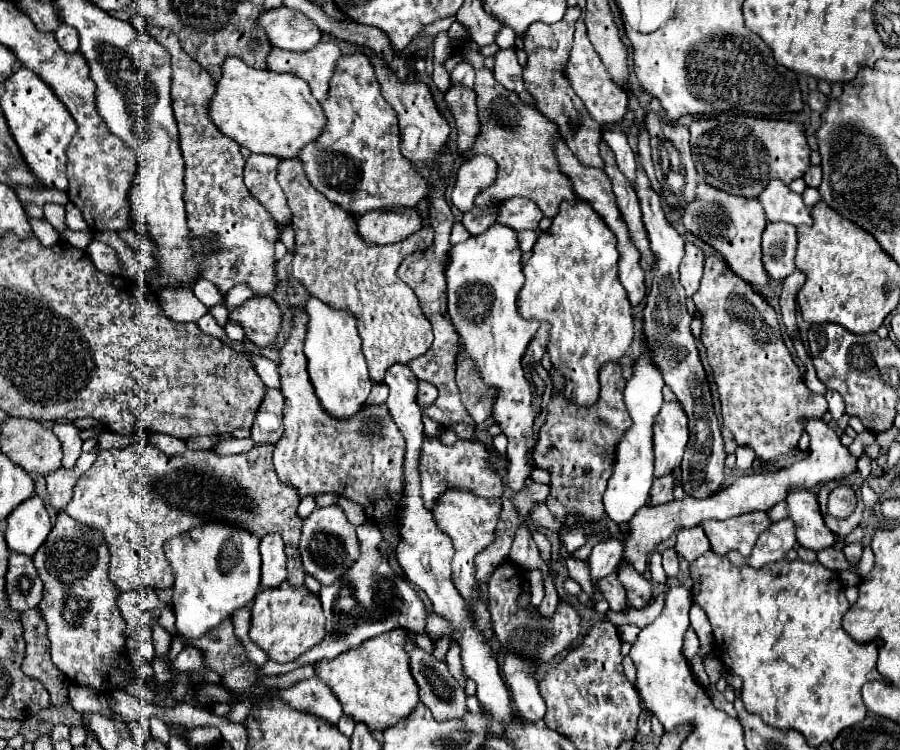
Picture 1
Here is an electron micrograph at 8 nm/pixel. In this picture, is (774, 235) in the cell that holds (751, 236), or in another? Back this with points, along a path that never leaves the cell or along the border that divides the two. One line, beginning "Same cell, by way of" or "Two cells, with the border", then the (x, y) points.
Two cells, with the border (769, 222), (762, 235), (762, 251), (764, 267), (773, 280)

